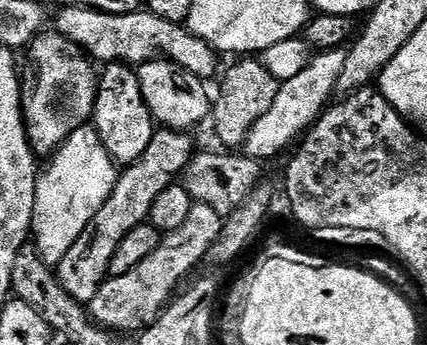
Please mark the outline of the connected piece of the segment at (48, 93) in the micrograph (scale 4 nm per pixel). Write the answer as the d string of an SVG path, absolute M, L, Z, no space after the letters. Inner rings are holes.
M57 30L39 32L38 37L28 46L29 52L30 60L34 63L34 73L22 80L22 112L28 112L26 137L30 139L30 149L34 151L35 157L49 158L70 137L66 132L66 120L40 120L40 122L36 122L36 118L80 118L80 123L83 126L89 125L94 115L99 73L90 57L77 44L73 44L69 38L60 35ZM64 80L72 80L72 88ZM54 84L64 86L66 94L70 94L70 90L72 90L74 100L68 98L66 102L74 102L74 104L70 104L68 108L64 108L64 106L54 108L54 112L50 112L52 96L56 94Z

